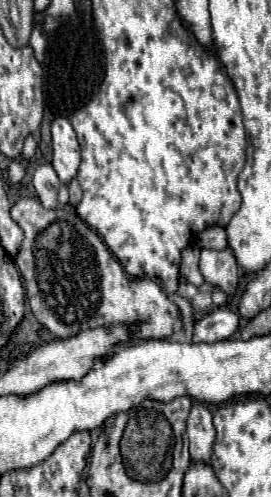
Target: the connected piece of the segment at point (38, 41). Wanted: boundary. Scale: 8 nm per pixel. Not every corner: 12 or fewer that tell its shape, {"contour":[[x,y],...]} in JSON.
{"contour":[[37,24],[31,34],[31,48],[39,64],[43,64],[47,36]]}

